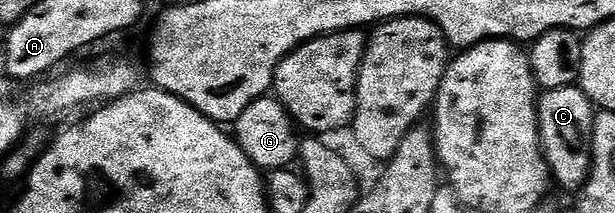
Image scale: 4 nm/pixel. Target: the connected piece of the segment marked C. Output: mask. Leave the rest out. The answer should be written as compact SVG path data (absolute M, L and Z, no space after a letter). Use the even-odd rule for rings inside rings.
M581 87L547 88L538 98L538 133L542 143L542 155L550 167L555 185L566 192L581 192L590 176L594 161L594 117L596 109Z

